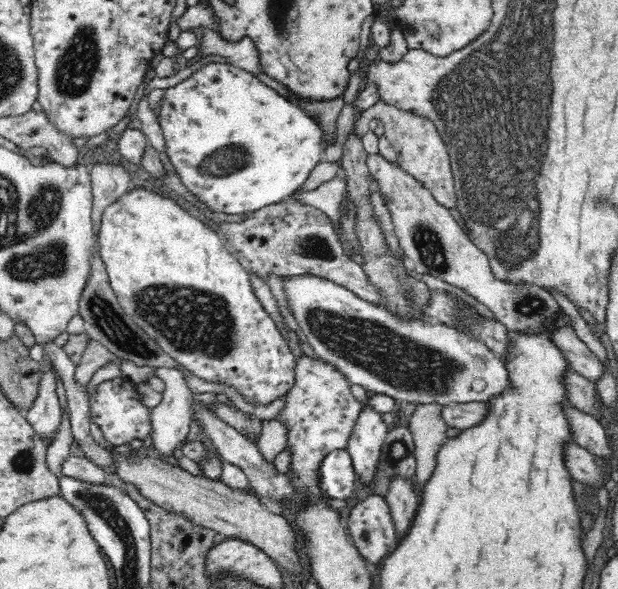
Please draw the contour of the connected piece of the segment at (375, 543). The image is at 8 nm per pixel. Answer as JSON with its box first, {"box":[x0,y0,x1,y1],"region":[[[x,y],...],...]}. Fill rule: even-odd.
{"box":[346,493,400,564],"region":[[[371,493],[351,509],[348,515],[346,532],[353,539],[354,546],[361,556],[373,564],[377,564],[382,558],[386,557],[400,540],[396,537],[397,529],[387,499],[380,494]]]}

